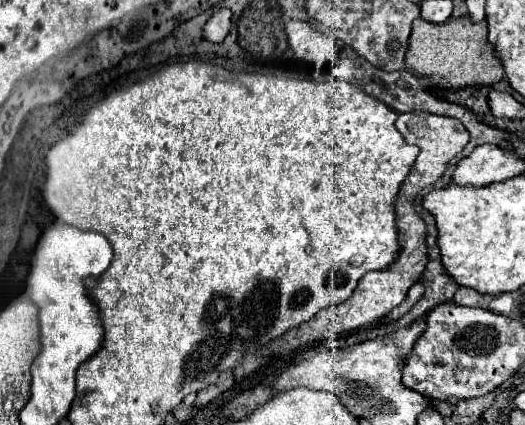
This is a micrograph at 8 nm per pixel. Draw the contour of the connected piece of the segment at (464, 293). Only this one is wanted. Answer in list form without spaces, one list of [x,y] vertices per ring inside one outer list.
[[[460,287],[454,295],[454,303],[456,305],[466,305],[466,307],[482,307],[488,309],[492,301],[492,295],[480,295],[478,291],[470,289],[470,287]]]

